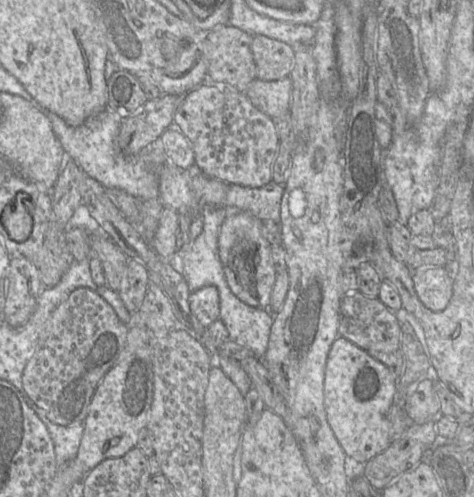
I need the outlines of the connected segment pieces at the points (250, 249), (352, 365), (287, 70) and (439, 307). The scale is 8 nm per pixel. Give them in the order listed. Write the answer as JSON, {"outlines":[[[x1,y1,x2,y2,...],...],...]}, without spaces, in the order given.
{"outlines":[[[230,211,218,235,218,250,226,281,242,302,268,309,276,270,271,259,271,245,263,236,263,221,246,211]],[[338,336,328,353,324,378,324,406,327,421,346,456,366,464,390,445,390,409,396,402,397,379,380,361,343,336]],[[254,35,251,50,257,79,275,81,290,76,295,61,295,52,290,45,264,35]],[[422,266,412,272,414,290,422,304,433,312,443,311,453,293,452,268]]]}

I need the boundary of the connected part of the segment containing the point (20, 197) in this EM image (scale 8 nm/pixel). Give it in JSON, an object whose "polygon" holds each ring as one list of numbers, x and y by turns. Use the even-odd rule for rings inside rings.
{"polygon":[[17,193,2,212,2,223,16,242,27,240,33,230,33,217,24,203,25,199,30,199,30,195]]}

